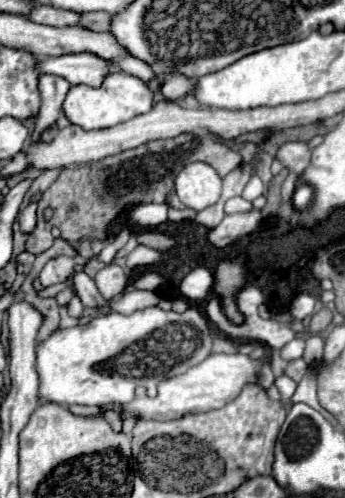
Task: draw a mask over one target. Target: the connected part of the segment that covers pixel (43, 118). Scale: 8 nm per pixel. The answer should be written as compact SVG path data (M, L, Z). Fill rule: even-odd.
M40 75L40 93L42 93L42 107L38 113L38 123L32 133L32 141L40 137L46 127L54 127L58 115L62 113L62 101L70 89L66 79L58 79L58 75Z

